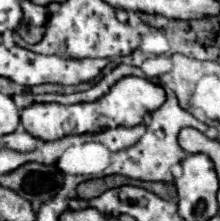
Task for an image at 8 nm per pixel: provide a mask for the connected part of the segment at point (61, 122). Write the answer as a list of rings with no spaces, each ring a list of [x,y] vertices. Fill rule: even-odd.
[[[128,76],[124,80],[118,80],[108,94],[104,94],[96,102],[86,102],[86,104],[72,104],[72,106],[62,106],[62,104],[32,104],[22,110],[20,120],[22,126],[36,138],[40,140],[58,140],[70,134],[94,134],[102,132],[108,128],[124,126],[132,128],[138,126],[146,114],[156,112],[166,100],[166,94],[162,86],[146,80],[146,78],[136,78]]]

